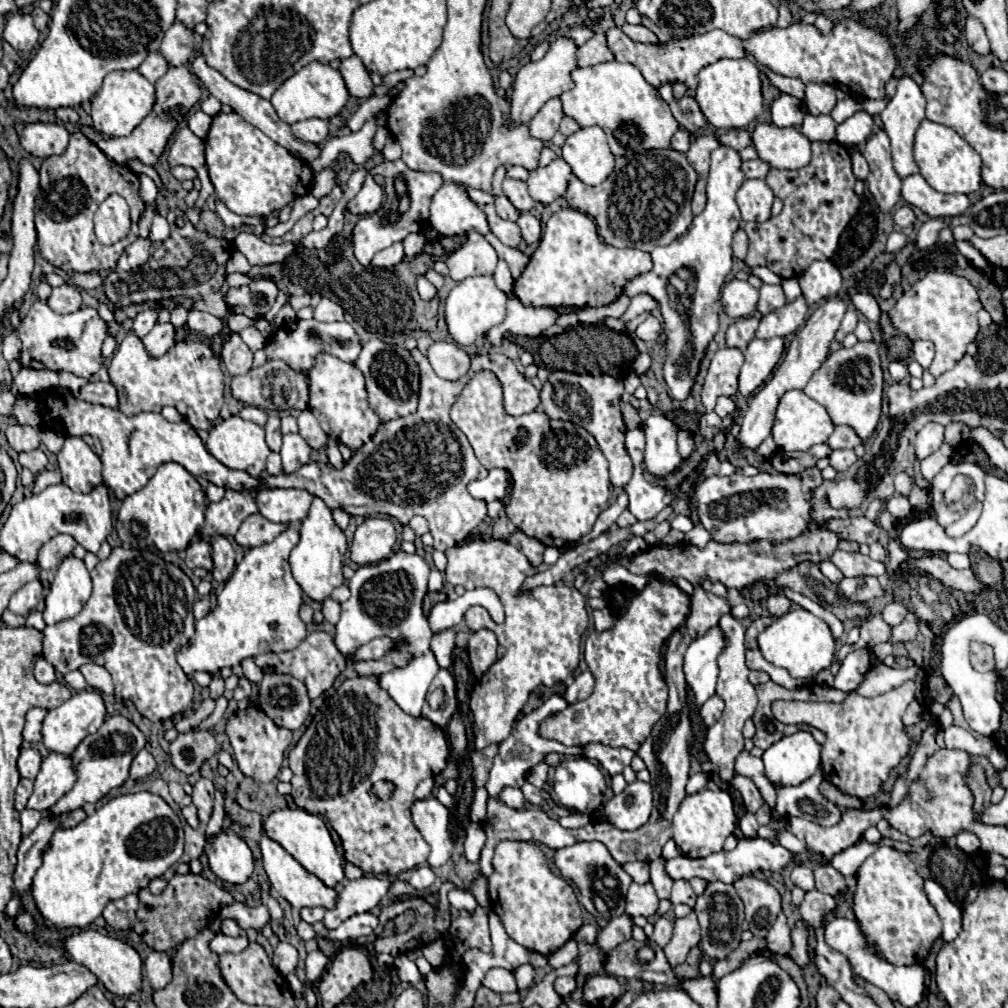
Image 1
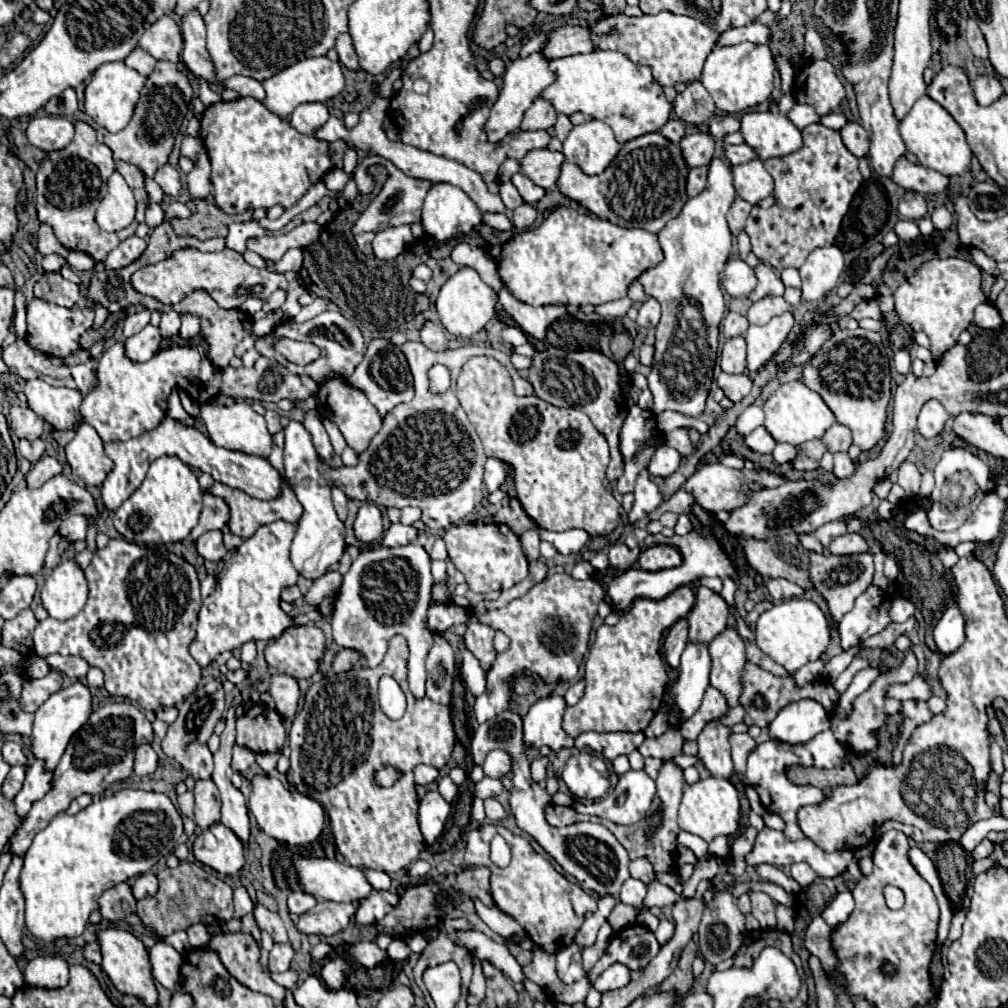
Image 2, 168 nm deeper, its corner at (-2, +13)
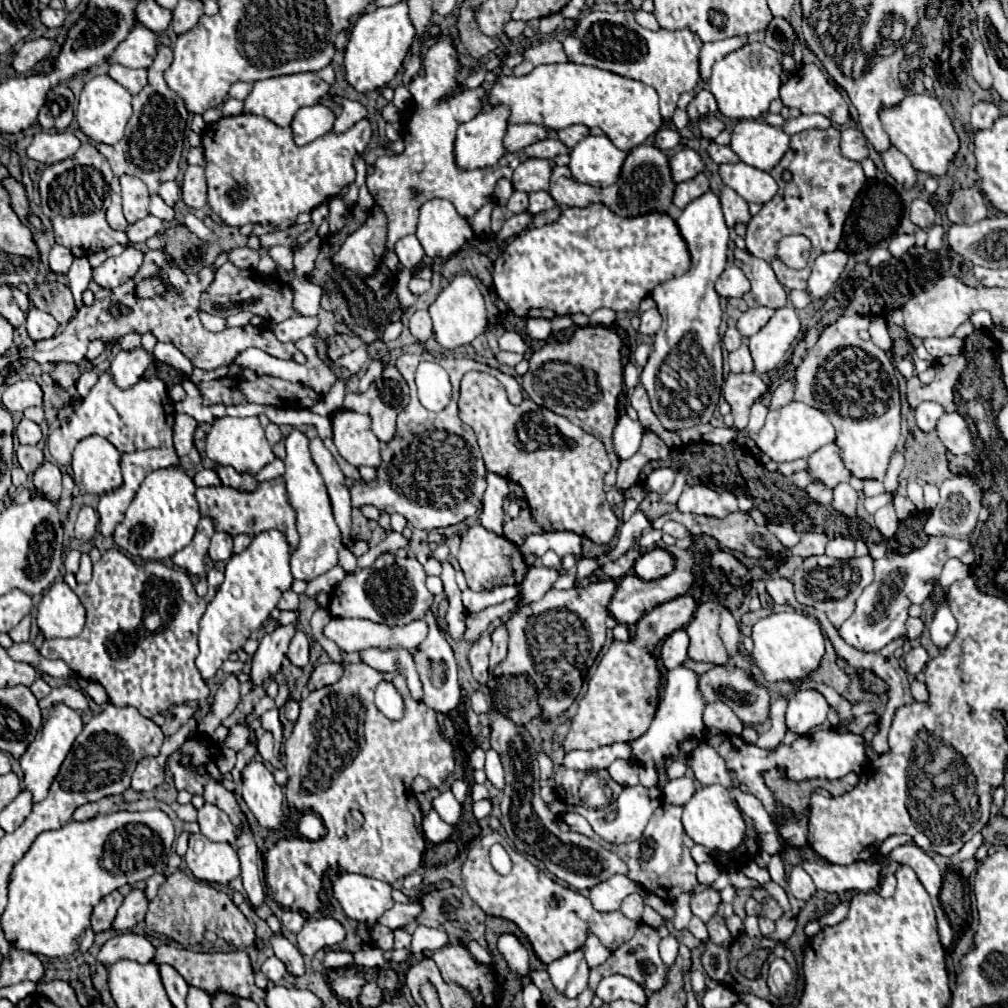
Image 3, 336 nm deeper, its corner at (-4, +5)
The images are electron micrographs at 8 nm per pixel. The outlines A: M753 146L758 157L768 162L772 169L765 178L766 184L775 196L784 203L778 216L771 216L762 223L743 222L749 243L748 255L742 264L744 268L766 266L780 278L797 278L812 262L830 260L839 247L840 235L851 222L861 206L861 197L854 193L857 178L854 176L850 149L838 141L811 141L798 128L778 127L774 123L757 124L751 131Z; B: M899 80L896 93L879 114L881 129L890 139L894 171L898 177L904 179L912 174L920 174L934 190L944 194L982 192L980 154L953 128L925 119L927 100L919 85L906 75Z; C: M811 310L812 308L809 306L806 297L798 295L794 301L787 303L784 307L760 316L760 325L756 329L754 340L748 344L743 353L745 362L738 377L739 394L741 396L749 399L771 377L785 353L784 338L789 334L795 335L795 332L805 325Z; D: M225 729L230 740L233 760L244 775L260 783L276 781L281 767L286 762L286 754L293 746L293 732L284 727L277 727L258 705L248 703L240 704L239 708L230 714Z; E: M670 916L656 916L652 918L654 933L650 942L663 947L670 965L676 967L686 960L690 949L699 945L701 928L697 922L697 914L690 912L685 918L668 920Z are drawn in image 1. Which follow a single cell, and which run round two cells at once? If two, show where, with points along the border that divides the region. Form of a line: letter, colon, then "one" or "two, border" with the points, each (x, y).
A: two, border (811, 141), (811, 157), (806, 165), (797, 169), (775, 167), (772, 169)
B: two, border (925, 119), (917, 128), (913, 141), (913, 157), (919, 167), (919, 173)
C: two, border (755, 337), (768, 338), (780, 336), (783, 338)
D: one
E: two, border (674, 920), (672, 923), (672, 935), (662, 946)

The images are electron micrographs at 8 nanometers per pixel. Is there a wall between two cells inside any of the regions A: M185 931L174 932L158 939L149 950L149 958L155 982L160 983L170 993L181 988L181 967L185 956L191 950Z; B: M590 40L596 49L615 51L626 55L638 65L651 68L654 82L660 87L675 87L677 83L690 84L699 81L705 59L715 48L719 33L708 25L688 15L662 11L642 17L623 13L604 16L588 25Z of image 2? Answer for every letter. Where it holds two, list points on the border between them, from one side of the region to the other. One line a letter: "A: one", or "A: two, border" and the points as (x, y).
A: two, border (162, 939), (173, 946), (184, 956)
B: one

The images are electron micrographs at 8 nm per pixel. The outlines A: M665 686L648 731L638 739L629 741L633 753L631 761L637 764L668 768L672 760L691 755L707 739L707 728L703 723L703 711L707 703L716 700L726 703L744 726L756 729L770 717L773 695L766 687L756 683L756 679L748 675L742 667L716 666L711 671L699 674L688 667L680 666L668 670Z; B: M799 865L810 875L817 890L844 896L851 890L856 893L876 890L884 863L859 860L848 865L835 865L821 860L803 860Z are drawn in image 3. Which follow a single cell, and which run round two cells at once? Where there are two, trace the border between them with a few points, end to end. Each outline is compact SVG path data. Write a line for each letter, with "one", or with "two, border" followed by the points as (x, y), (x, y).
A: two, border (699, 674), (697, 683), (701, 697), (706, 704)
B: one

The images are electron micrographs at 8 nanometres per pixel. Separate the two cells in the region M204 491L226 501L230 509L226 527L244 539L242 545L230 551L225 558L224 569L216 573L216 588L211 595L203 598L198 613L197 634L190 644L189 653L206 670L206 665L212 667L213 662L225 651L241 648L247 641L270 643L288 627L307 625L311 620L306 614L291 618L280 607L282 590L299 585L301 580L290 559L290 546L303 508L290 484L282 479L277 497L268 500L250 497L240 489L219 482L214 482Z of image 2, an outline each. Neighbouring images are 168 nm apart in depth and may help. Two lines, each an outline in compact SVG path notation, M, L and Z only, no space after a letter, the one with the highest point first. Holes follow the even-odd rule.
M284 479L281 480L280 491L277 497L274 499L262 500L250 497L250 495L240 491L240 489L233 489L219 482L214 482L209 489L205 489L205 492L211 493L211 495L218 496L226 501L227 506L230 509L230 517L228 519L227 528L230 532L235 533L242 539L249 539L251 535L256 533L260 527L273 523L273 521L287 521L292 525L297 526L302 518L303 508L298 502L296 495L292 492L290 484Z
M273 521L256 530L237 549L225 558L224 569L216 573L214 592L203 598L197 617L197 634L189 653L203 670L212 667L225 651L241 648L247 641L270 643L294 625L311 623L306 614L291 618L280 607L281 592L286 587L299 585L301 577L292 565L290 546L296 526L287 521Z

